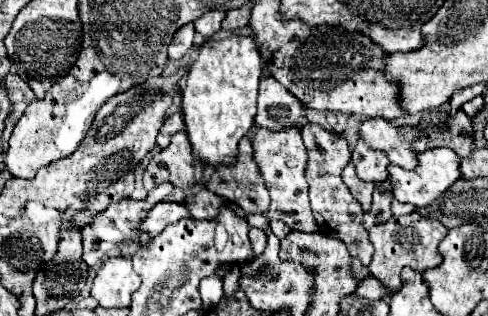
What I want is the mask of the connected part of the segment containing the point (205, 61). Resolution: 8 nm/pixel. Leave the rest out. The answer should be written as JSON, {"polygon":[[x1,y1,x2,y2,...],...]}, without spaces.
{"polygon":[[233,36,203,44,199,58,187,74,183,90,183,120,197,160,215,168,237,162,237,144,255,124,259,80,261,58,253,38]]}

